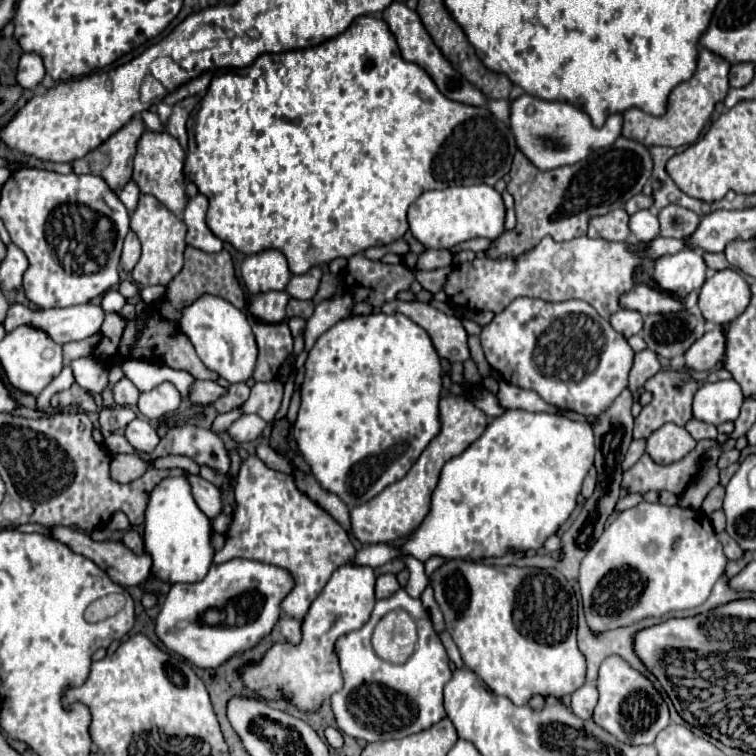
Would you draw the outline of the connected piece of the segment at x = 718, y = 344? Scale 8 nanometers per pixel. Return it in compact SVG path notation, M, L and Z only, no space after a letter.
M717 326L705 332L687 352L685 366L693 370L711 370L725 358L725 326Z

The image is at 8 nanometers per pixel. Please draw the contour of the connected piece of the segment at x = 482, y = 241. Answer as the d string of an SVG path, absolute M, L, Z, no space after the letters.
M473 238L469 242L463 242L451 248L451 252L454 254L462 250L473 250L473 252L485 252L489 246L493 244L493 240L487 240L487 238Z

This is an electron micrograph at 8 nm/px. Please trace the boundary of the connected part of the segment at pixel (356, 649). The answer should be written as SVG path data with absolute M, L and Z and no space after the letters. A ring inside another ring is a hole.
M403 588L385 600L377 600L369 622L363 628L353 630L347 636L339 638L337 652L345 686L331 696L331 706L337 726L343 734L349 734L365 742L405 738L423 732L433 724L437 724L441 718L445 718L443 686L451 678L449 658L433 630L429 612L423 608L419 598L409 596ZM397 608L411 614L419 632L415 652L405 664L391 664L381 660L379 656L375 656L371 646L371 634L375 624L387 612Z

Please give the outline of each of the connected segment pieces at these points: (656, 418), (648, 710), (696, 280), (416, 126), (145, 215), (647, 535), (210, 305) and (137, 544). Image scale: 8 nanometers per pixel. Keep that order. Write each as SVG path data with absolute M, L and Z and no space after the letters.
M661 370L655 376L651 376L645 386L653 394L653 400L641 410L641 414L635 418L635 430L633 430L633 440L637 438L647 438L651 432L661 428L667 422L685 426L693 418L693 394L701 388L701 382L691 378L689 372L675 372L675 370Z
M609 656L601 668L597 678L599 702L593 714L593 722L613 734L617 740L639 746L639 744L653 744L655 736L669 724L669 710L663 696L653 688L653 684L633 670L623 658Z
M695 250L665 254L655 262L655 282L669 294L685 298L691 290L699 290L707 276L705 260Z
M361 16L357 18L343 34L303 50L289 50L279 54L263 54L245 70L221 70L213 76L205 98L191 112L187 120L189 132L189 150L185 160L185 174L197 184L197 188L209 198L207 210L207 226L211 232L229 242L235 250L243 254L257 254L267 248L281 250L287 256L291 274L305 274L305 270L329 264L335 258L349 258L359 254L371 246L377 246L377 240L383 244L391 244L405 236L409 230L407 208L417 200L425 190L447 188L447 186L465 186L465 184L487 184L495 186L511 170L513 156L517 152L515 138L505 122L497 122L497 118L487 108L467 106L445 98L435 82L429 78L421 66L415 62L407 62L401 58L399 46L387 26L387 22L379 16Z
M141 194L137 210L131 214L131 230L139 236L143 244L141 258L131 272L135 284L139 286L169 284L183 268L183 250L187 246L185 242L187 226L183 224L183 220L179 220L173 212L165 210L165 206L161 206L161 202L157 202L157 198L153 198L151 194Z
M641 502L631 510L621 512L610 522L587 551L581 562L579 586L583 596L583 610L587 624L595 632L629 626L641 618L657 618L671 610L685 610L703 604L713 584L725 572L727 558L721 542L715 536L711 520L699 510L685 510L679 506Z
M205 294L205 298L197 298L197 302L185 306L185 314L181 314L181 332L191 340L203 364L215 370L223 380L233 384L251 378L257 360L255 336L247 316L227 300Z
M127 530L127 532L125 532L125 536L123 536L123 544L125 544L129 550L137 552L137 554L143 550L143 538L141 538L135 530Z

